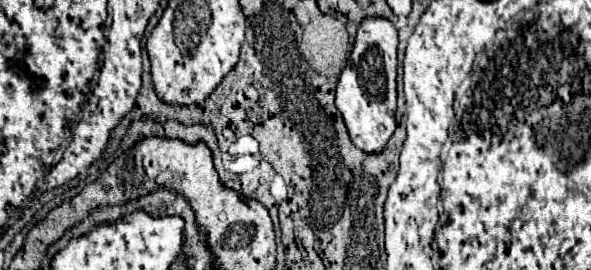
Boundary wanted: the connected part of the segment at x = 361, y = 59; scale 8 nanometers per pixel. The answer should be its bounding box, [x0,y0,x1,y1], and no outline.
[336,18,398,152]

